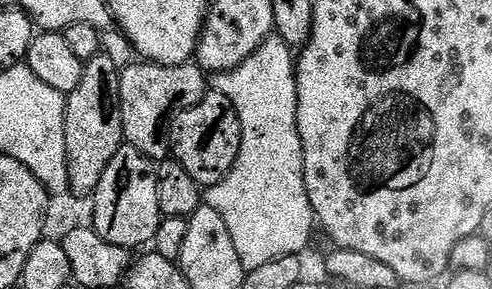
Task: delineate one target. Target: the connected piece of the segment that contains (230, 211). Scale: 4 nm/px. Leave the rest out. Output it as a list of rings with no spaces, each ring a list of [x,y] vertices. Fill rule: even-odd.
[[[272,35],[267,38],[267,41],[249,59],[245,59],[245,63],[241,63],[236,69],[231,69],[227,73],[220,73],[217,77],[217,81],[219,81],[219,85],[217,85],[218,92],[225,94],[233,103],[233,107],[237,107],[237,115],[241,119],[243,142],[241,143],[241,151],[237,157],[237,163],[231,168],[229,175],[220,185],[210,186],[206,190],[205,204],[213,207],[217,211],[217,215],[221,215],[221,219],[225,219],[225,223],[229,227],[229,235],[233,235],[233,243],[237,247],[237,255],[241,255],[243,268],[248,271],[262,267],[264,263],[273,263],[273,259],[294,257],[302,254],[302,249],[311,241],[311,232],[317,229],[317,218],[309,201],[305,185],[305,175],[303,174],[303,144],[301,143],[301,135],[297,125],[297,103],[299,102],[297,87],[299,84],[295,78],[296,72],[297,57],[293,52],[292,46],[287,45],[278,35]]]

